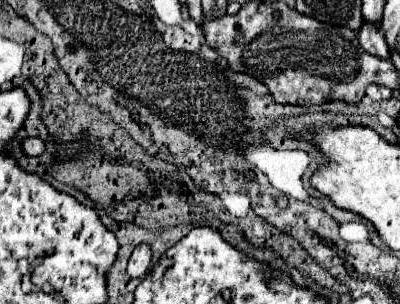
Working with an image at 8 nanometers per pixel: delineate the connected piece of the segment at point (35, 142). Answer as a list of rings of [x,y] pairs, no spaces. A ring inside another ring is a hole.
[[[25,138],[23,150],[27,156],[41,156],[45,152],[45,142],[41,138]]]

